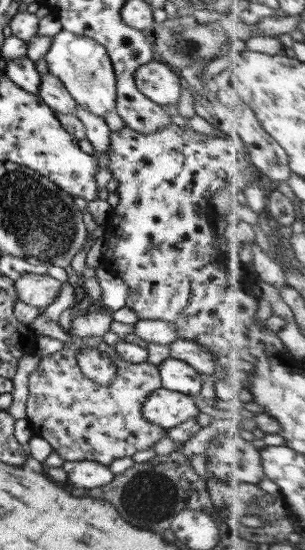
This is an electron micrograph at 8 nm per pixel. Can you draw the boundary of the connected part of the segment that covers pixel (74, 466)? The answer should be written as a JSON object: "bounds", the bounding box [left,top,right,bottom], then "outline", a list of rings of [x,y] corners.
{"bounds":[63,461,114,489],"outline":[[[64,461],[63,467],[69,480],[75,487],[95,489],[111,483],[114,474],[107,465],[95,461]]]}

